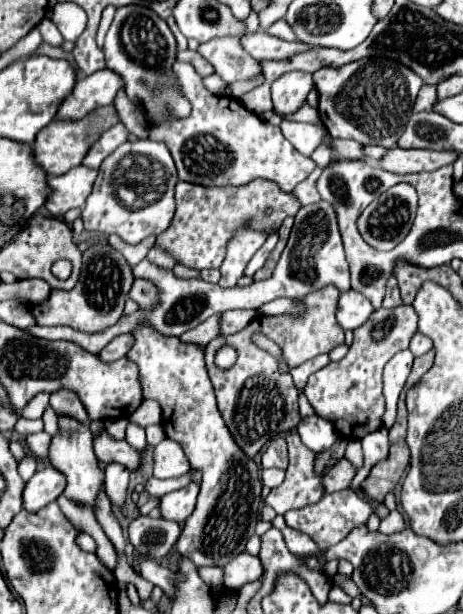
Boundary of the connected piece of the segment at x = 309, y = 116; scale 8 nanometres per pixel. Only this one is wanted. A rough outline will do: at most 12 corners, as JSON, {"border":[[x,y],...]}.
{"border":[[307,103],[285,119],[321,125],[317,109]]}

